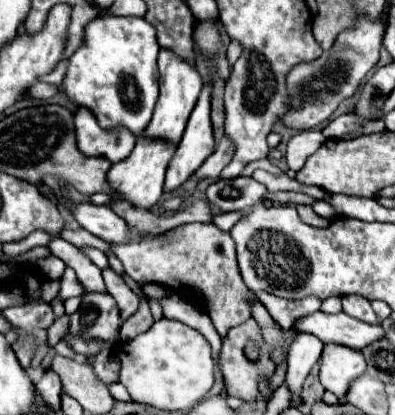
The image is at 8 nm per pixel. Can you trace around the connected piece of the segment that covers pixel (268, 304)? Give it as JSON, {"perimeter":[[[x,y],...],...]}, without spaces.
{"perimeter":[[[260,292],[258,300],[264,304],[268,314],[272,316],[272,320],[284,330],[292,330],[300,318],[318,312],[320,304],[322,304],[316,298],[296,302],[296,300],[284,300],[278,296],[268,296],[268,292]]]}

